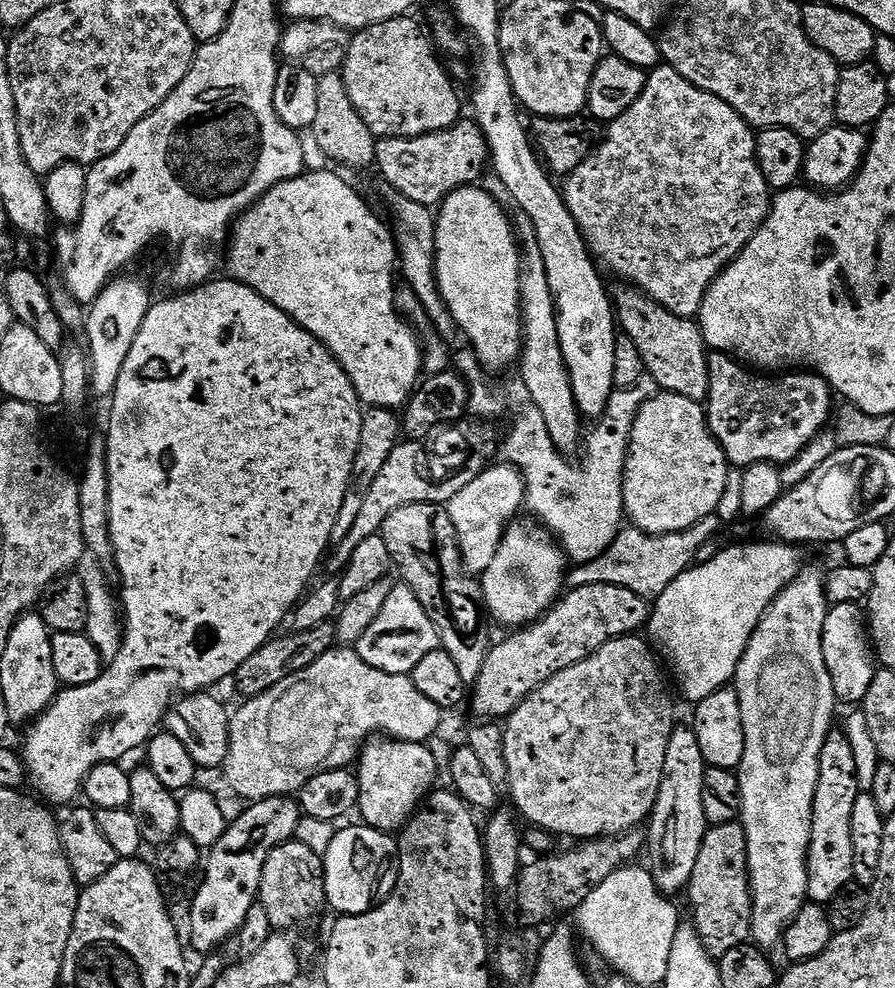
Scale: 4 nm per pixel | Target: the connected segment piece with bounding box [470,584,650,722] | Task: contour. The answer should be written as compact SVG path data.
M622 586L568 588L539 620L508 634L512 636L501 644L489 647L482 674L478 674L470 688L473 714L484 722L503 721L531 692L550 682L554 674L582 662L614 638L639 633L647 625L649 615L649 601Z

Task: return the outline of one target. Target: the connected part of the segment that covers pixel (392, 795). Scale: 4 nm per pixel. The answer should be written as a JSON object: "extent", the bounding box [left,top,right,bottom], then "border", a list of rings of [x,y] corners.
{"extent":[356,740,437,834],"border":[[[401,740],[397,747],[400,749],[392,756],[392,764],[359,765],[356,772],[356,780],[360,784],[358,816],[364,819],[361,821],[367,827],[389,834],[399,833],[437,787],[436,756],[428,747],[427,743],[415,744]]]}

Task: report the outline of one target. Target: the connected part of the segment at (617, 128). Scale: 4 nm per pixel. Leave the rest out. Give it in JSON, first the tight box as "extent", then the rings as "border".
{"extent":[562,63,770,320],"border":[[[661,63],[660,67],[648,72],[648,81],[642,94],[638,94],[638,102],[634,102],[634,106],[630,106],[626,114],[622,114],[607,125],[602,140],[603,142],[597,144],[586,158],[586,162],[582,162],[578,170],[571,172],[562,184],[564,204],[568,207],[568,213],[574,218],[588,251],[605,269],[608,267],[614,275],[624,279],[621,281],[627,282],[631,287],[639,288],[649,299],[660,304],[670,314],[676,314],[687,320],[699,317],[708,287],[724,271],[724,267],[731,260],[736,259],[768,217],[770,189],[756,161],[756,132],[752,125],[747,124],[734,109],[726,106],[722,98],[714,98],[714,94],[698,90],[698,86],[686,82],[686,78],[678,74],[678,70]]]}

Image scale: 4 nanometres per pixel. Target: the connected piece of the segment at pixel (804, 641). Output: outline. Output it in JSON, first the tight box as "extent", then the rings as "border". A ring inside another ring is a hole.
{"extent":[734,566,838,950],"border":[[[805,566],[791,582],[784,587],[772,600],[772,605],[766,610],[766,614],[758,622],[746,650],[742,654],[740,664],[736,667],[736,679],[734,687],[738,694],[738,702],[742,706],[742,730],[744,731],[744,753],[738,769],[740,785],[742,786],[742,806],[740,807],[739,823],[746,830],[746,854],[748,855],[748,877],[750,878],[750,890],[752,891],[752,934],[751,943],[763,950],[771,950],[776,944],[779,945],[784,938],[784,932],[794,922],[794,918],[803,910],[808,900],[808,847],[812,837],[812,807],[814,806],[814,794],[818,786],[818,774],[820,773],[820,755],[822,746],[826,742],[829,732],[833,731],[832,715],[838,709],[838,701],[834,694],[834,682],[830,682],[830,670],[826,670],[826,658],[822,654],[822,634],[826,626],[828,609],[830,607],[824,593],[826,576],[816,568]]]}

